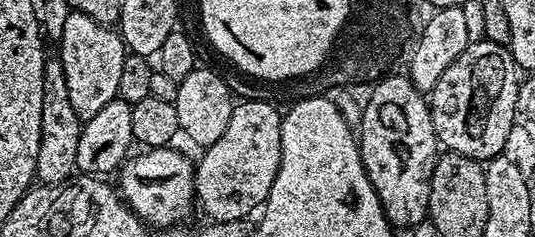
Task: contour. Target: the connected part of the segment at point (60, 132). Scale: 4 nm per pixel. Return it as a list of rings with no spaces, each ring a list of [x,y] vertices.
[[[50,56],[44,68],[44,100],[40,107],[40,152],[36,152],[37,181],[43,186],[60,186],[75,177],[76,147],[80,144],[80,132],[84,119],[76,116],[72,100],[68,97],[68,80],[64,80],[64,64],[61,57]]]

